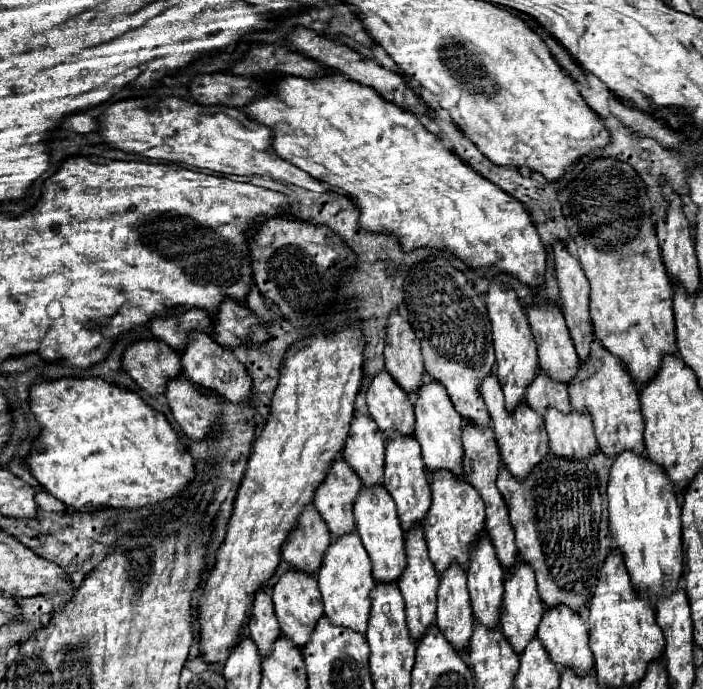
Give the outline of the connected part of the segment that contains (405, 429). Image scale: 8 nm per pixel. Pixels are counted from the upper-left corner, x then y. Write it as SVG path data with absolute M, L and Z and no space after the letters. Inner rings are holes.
M383 370L379 372L365 390L367 406L371 418L377 422L379 430L389 438L393 434L413 436L415 414L409 396L399 388L399 384Z

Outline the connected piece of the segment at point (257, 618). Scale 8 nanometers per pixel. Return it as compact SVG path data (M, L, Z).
M259 590L255 596L255 606L253 606L253 616L249 620L249 636L257 644L259 654L271 654L271 642L279 638L281 630L273 612L273 602L271 596L265 590Z

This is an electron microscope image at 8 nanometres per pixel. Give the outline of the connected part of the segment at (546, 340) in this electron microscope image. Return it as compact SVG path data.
M537 306L527 308L531 332L539 348L539 370L557 382L569 384L579 368L579 356L565 326L565 318L557 308Z

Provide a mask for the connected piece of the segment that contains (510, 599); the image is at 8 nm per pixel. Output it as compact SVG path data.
M517 562L517 566L505 574L505 596L503 596L503 606L501 606L501 628L503 634L507 634L507 642L511 642L511 648L521 654L527 648L527 642L537 636L539 628L539 618L543 616L543 602L537 594L537 584L535 584L535 574L529 564Z

